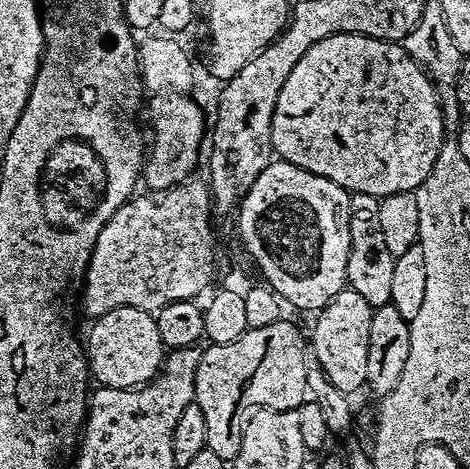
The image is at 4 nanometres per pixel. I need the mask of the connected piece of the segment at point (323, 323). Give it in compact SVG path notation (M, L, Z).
M345 289L339 291L315 316L316 328L312 331L312 339L310 335L310 351L326 377L330 377L330 385L334 385L334 389L355 393L367 384L366 352L370 349L373 310L359 293Z

